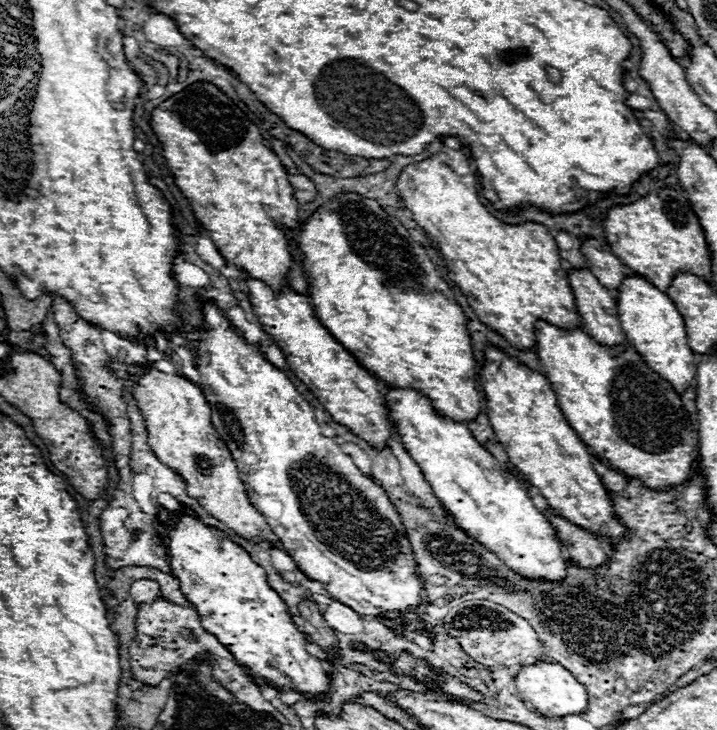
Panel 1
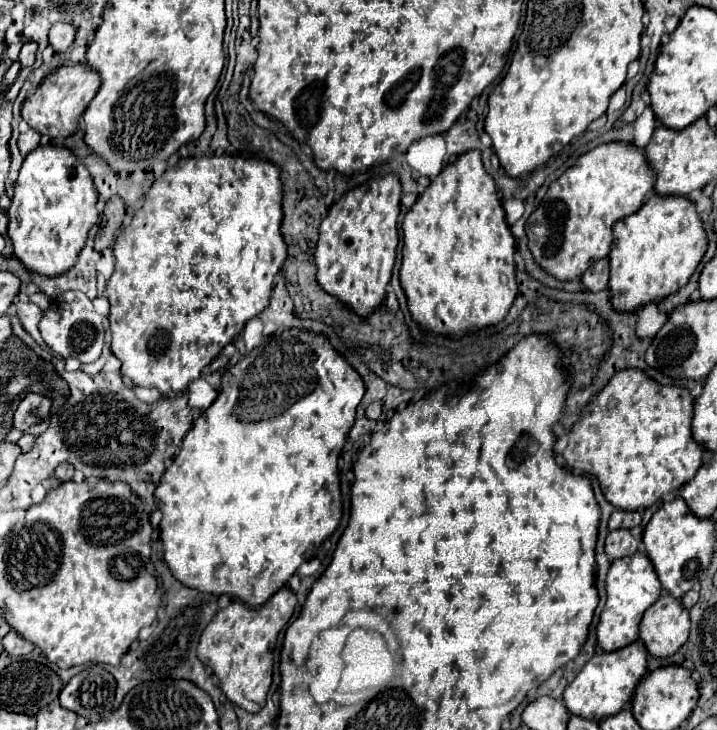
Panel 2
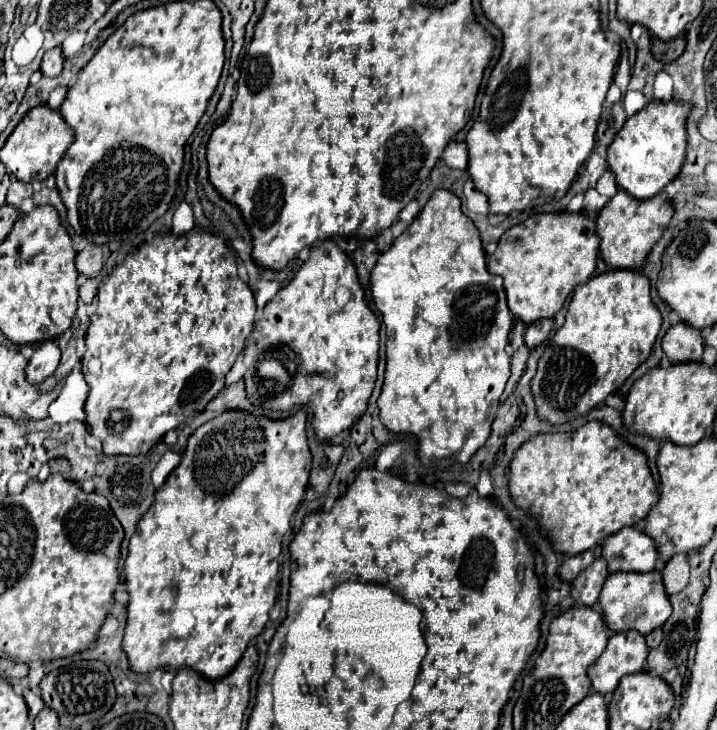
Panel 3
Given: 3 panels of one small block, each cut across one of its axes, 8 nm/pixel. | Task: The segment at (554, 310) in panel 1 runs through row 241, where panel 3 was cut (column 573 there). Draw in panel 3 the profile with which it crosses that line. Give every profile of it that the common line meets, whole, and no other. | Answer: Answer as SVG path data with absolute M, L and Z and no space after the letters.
M590 420L574 432L536 434L526 440L514 454L510 464L510 494L522 510L538 516L544 530L550 532L554 550L564 554L580 554L600 546L610 534L624 526L636 526L656 504L660 490L648 468L642 450L628 444L614 428L600 420Z

